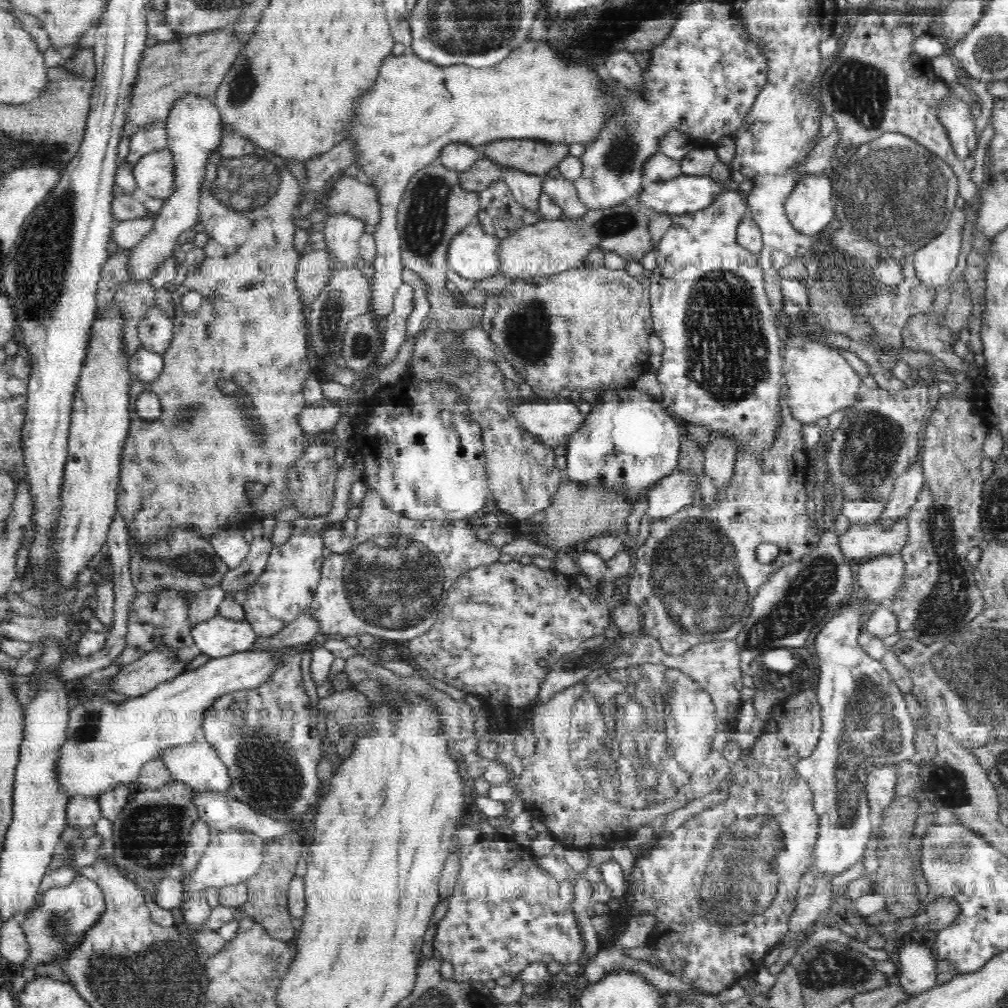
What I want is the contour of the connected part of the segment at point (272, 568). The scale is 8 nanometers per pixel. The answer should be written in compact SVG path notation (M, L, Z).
M294 530L285 543L272 548L264 573L257 578L254 586L250 586L250 594L247 594L243 604L244 618L252 625L257 637L275 635L314 605L314 594L321 579L324 560L322 548L322 533L302 530Z

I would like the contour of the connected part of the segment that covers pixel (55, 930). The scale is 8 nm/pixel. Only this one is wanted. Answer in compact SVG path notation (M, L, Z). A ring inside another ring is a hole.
M75 876L67 886L52 887L44 891L42 904L38 908L34 907L20 924L30 950L25 960L25 968L33 970L48 961L52 962L51 966L54 967L54 963L65 957L68 950L81 940L84 932L88 932L88 928L92 928L104 912L105 899L102 889L96 881L84 876Z

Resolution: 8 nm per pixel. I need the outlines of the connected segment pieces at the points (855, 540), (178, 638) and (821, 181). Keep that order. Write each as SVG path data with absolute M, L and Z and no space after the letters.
M904 516L885 527L880 523L851 525L838 539L844 558L847 561L859 561L862 558L900 553L908 540L908 534L909 526Z
M174 588L158 589L147 593L138 593L129 608L125 643L128 648L139 648L142 654L156 650L158 646L169 646L175 660L188 665L200 656L191 635L192 623L188 616L190 599L184 597L183 591Z
M829 173L807 175L799 180L785 202L792 226L812 236L826 230L835 217Z

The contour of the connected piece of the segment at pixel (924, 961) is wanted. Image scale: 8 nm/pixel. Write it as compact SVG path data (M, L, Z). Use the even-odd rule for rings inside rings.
M908 943L898 951L899 976L895 980L910 996L930 990L937 985L938 961L936 954L928 945Z

